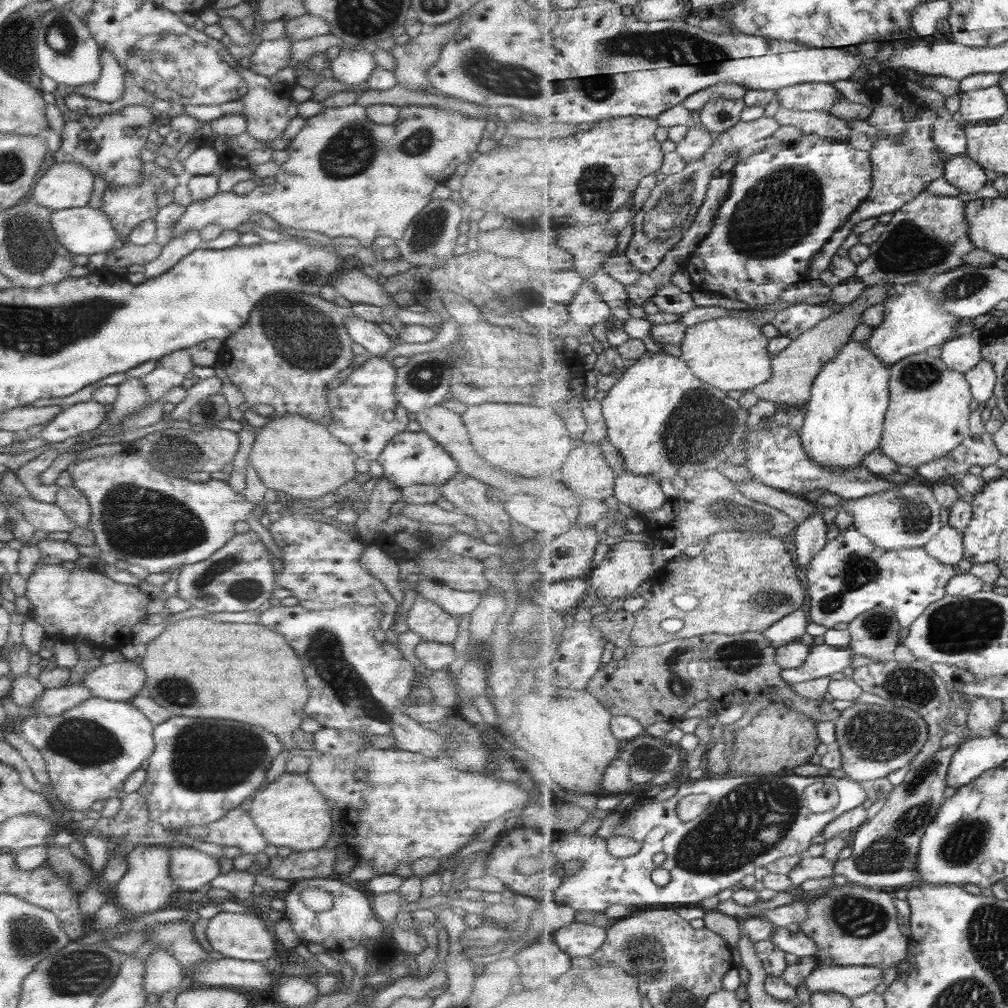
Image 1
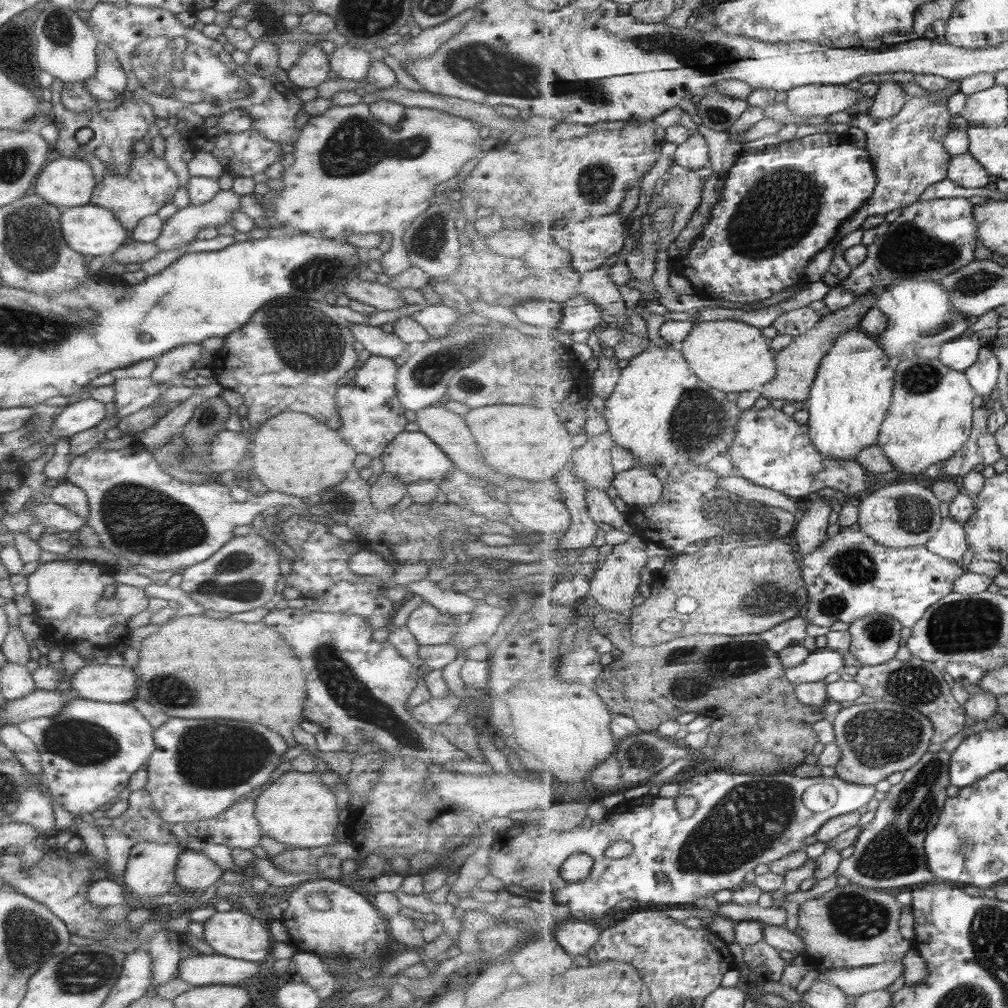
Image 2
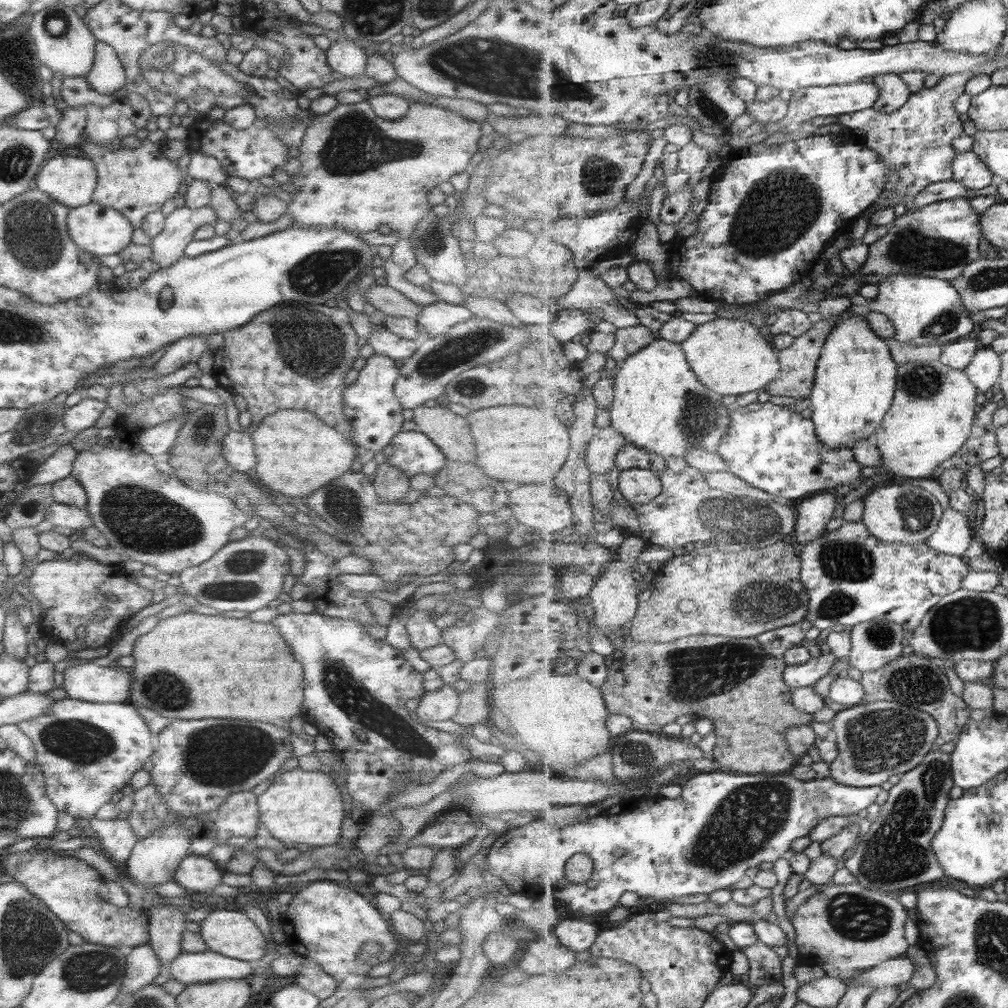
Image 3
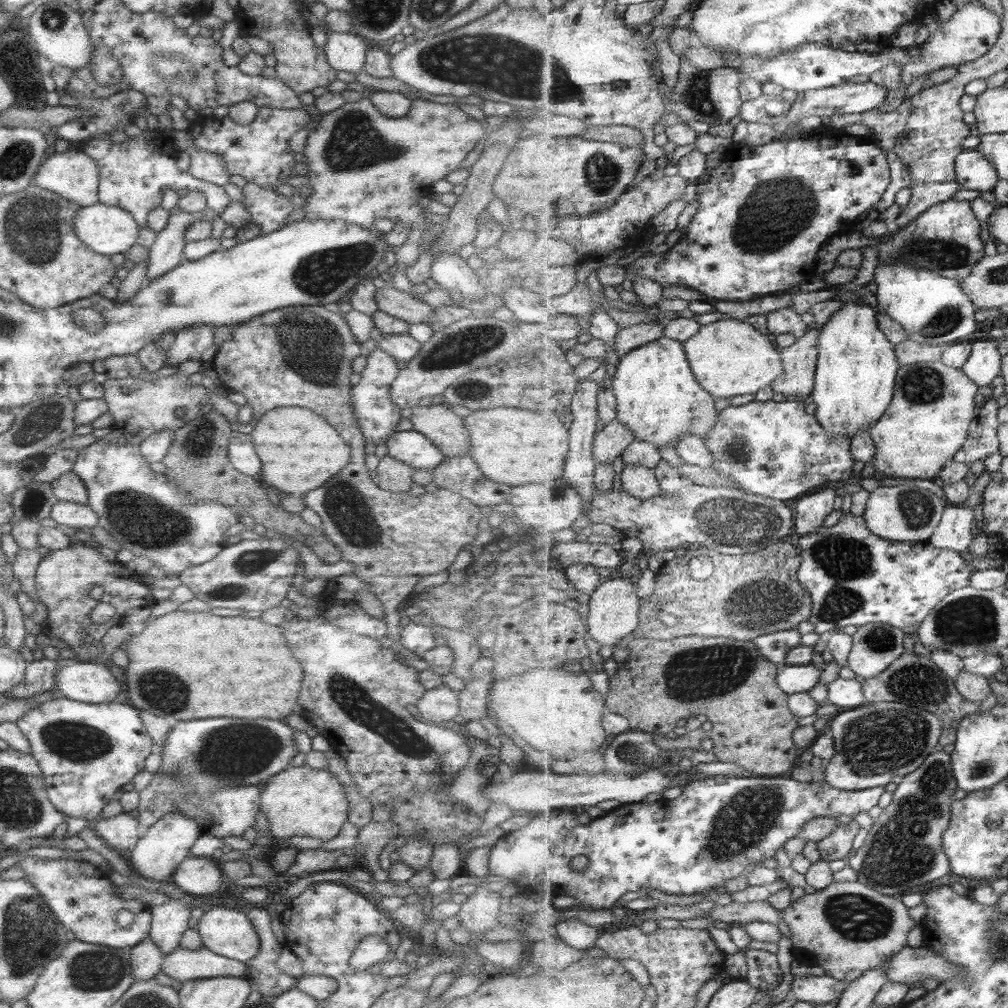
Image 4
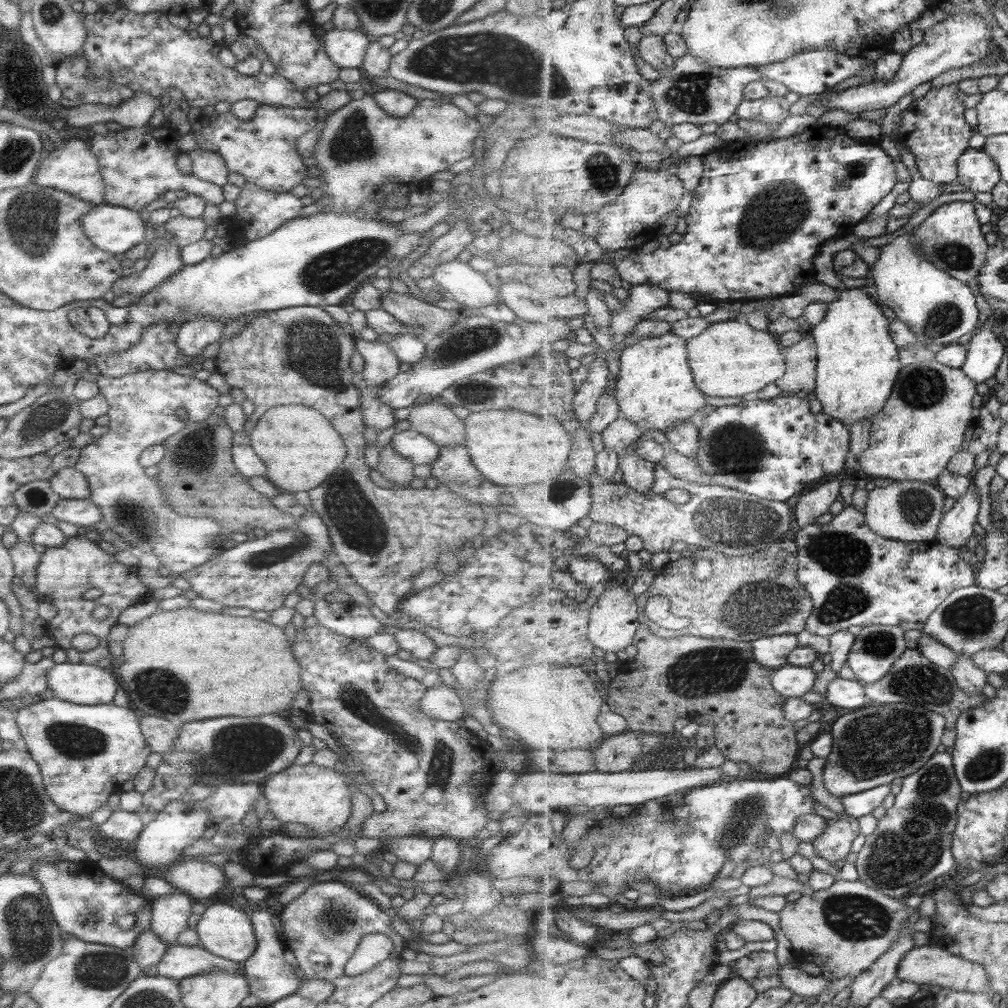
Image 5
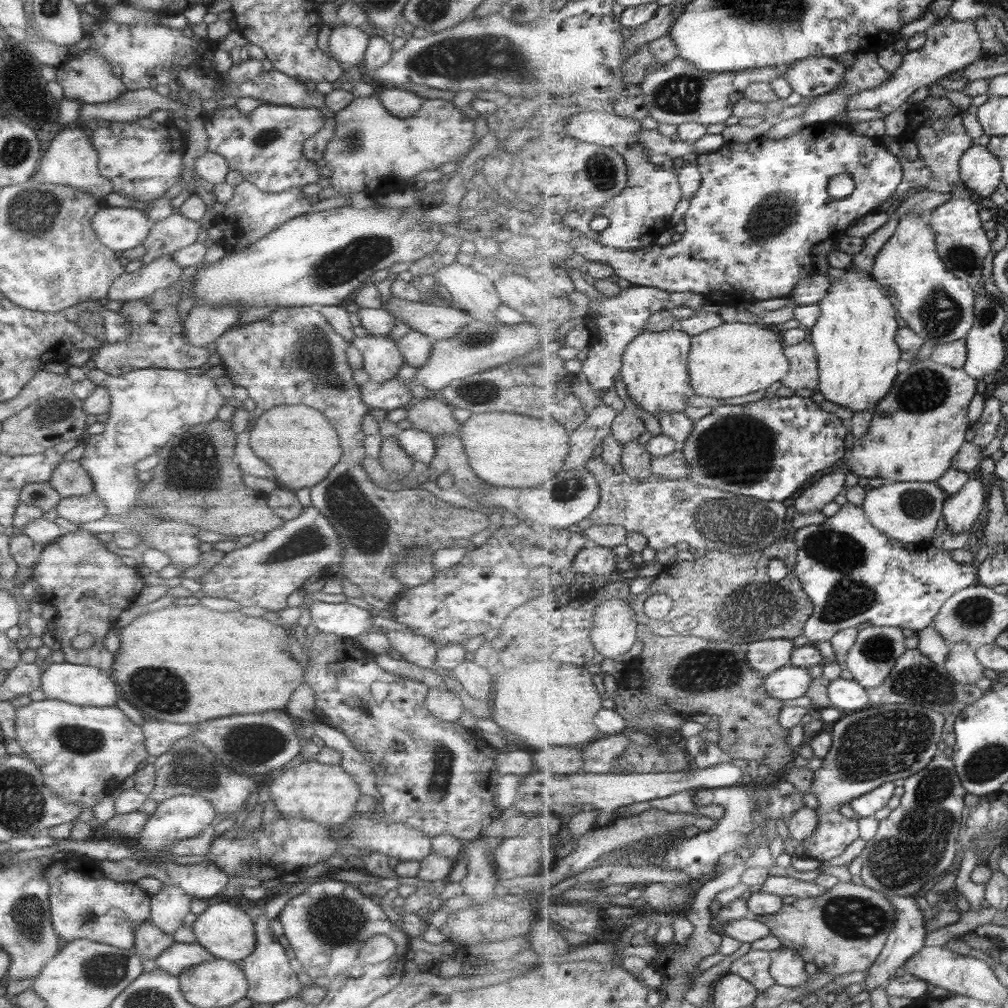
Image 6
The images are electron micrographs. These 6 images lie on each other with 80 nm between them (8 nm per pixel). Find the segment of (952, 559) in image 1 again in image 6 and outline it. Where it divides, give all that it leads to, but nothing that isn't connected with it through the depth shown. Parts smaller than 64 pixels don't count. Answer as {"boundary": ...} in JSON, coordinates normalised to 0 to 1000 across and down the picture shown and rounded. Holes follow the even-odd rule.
{"boundary":[[[961,475],[961,478],[950,488],[949,491],[939,492],[936,501],[935,512],[940,526],[945,528],[959,528],[964,526],[966,520],[977,510],[979,502],[979,483],[975,483],[973,475]]]}

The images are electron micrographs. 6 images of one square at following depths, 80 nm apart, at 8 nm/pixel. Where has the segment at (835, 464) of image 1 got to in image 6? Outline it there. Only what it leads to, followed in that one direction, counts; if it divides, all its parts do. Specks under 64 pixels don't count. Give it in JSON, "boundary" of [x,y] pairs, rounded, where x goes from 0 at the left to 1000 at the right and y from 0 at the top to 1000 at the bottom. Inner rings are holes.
{"boundary":[[[846,263],[838,267],[836,275],[824,278],[824,287],[813,301],[813,314],[804,326],[804,336],[812,347],[813,383],[811,388],[822,398],[848,409],[868,409],[871,401],[884,389],[897,364],[895,345],[891,342],[891,307],[887,305],[880,287],[870,285],[872,279],[866,270],[851,270]]]}

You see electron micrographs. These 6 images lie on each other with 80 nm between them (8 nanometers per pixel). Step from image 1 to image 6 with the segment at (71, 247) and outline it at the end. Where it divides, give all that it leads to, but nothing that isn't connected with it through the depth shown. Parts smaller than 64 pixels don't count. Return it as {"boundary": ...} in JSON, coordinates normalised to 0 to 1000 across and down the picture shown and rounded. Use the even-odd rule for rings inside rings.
{"boundary":[[[102,204],[90,217],[90,229],[98,243],[112,251],[135,246],[142,241],[150,221],[145,210],[133,206]]]}

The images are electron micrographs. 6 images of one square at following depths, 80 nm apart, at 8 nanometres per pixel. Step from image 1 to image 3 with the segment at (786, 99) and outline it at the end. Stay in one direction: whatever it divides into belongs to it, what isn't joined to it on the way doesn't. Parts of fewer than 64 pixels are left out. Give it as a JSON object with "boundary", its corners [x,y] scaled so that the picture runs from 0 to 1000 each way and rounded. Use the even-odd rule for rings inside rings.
{"boundary":[[[850,81],[848,83],[794,87],[787,91],[783,99],[782,114],[775,120],[780,127],[791,126],[797,121],[807,119],[809,115],[833,115],[846,113],[853,109],[867,107],[873,89],[867,81]]]}

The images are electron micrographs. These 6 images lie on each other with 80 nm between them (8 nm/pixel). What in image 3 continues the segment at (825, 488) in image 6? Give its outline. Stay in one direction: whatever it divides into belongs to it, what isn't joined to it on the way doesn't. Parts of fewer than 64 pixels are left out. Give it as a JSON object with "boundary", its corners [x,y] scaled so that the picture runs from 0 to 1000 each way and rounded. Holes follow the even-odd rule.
{"boundary":[[[818,487],[791,499],[792,518],[788,528],[795,541],[811,536],[819,529],[820,518],[826,516],[828,505],[832,504],[828,491],[828,488]]]}

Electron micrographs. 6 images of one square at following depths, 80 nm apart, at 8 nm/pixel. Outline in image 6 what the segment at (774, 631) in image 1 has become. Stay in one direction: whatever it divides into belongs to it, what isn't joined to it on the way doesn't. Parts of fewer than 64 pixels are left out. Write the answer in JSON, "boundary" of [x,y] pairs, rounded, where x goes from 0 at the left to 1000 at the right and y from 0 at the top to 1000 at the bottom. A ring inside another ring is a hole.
{"boundary":[[[763,634],[741,639],[743,659],[757,671],[785,660],[789,643],[787,634]]]}

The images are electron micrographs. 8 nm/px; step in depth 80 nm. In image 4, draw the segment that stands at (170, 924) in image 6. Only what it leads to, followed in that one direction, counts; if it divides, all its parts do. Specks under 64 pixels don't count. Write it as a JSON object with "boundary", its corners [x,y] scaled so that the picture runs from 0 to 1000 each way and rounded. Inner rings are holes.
{"boundary":[[[178,892],[149,900],[149,918],[146,929],[164,947],[177,939],[181,925],[187,922],[188,904],[191,897]]]}

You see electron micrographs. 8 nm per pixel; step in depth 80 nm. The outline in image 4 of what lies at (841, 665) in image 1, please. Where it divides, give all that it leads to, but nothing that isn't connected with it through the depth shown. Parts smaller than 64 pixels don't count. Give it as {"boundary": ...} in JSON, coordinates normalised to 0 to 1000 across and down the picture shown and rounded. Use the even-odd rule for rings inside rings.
{"boundary":[[[779,657],[772,662],[773,681],[784,690],[802,688],[813,678],[815,664],[806,659],[789,661]]]}

